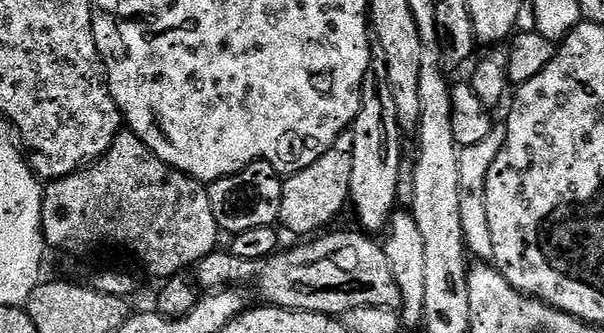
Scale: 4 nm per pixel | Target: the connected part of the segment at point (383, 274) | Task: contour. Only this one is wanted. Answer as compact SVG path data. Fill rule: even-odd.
M363 231L356 232L332 232L329 236L320 234L311 242L300 242L297 248L289 252L277 251L275 256L269 256L266 260L243 260L232 255L228 250L217 250L200 263L195 265L194 279L201 289L223 290L233 286L244 286L253 280L265 305L277 308L289 308L290 310L310 310L321 312L327 316L343 317L350 310L358 310L358 306L386 306L399 309L400 287L394 278L394 270L390 270L390 262L386 262L386 254L379 243L376 244L371 235Z

